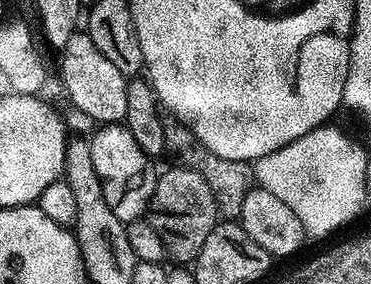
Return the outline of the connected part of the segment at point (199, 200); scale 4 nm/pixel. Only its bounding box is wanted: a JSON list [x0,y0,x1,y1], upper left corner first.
[148,166,219,266]

